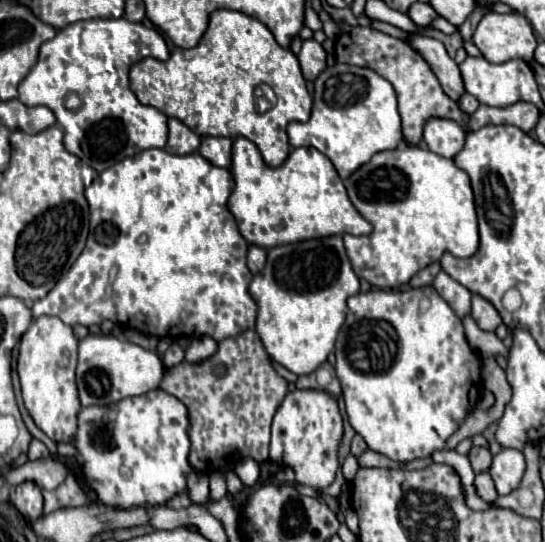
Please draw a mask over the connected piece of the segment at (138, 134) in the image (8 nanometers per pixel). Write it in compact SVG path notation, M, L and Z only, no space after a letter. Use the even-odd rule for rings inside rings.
M125 18L73 22L41 46L35 66L19 84L19 100L29 108L47 106L63 130L65 148L93 170L103 172L141 150L165 146L167 116L153 106L141 104L129 88L129 68L147 56L169 58L167 44L155 28ZM67 92L79 94L83 106L77 112L63 106Z

